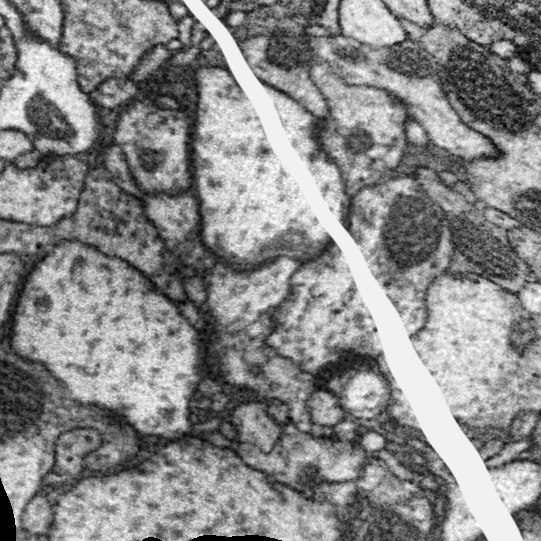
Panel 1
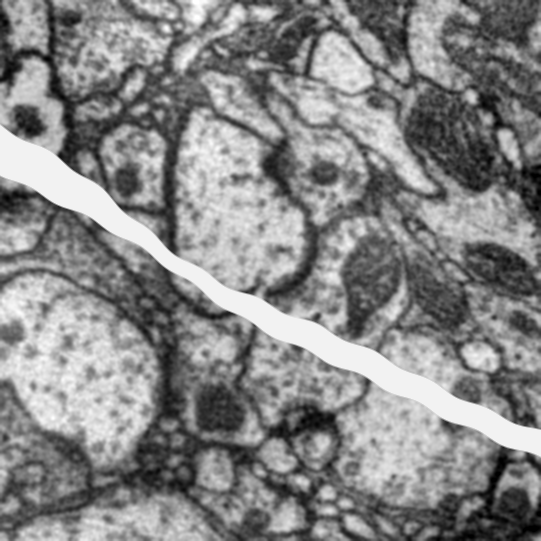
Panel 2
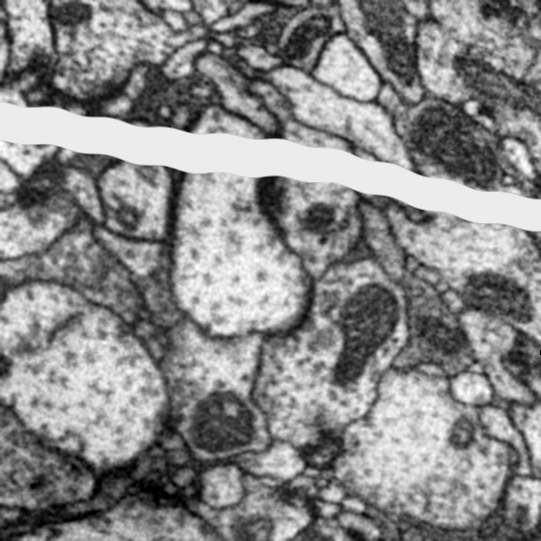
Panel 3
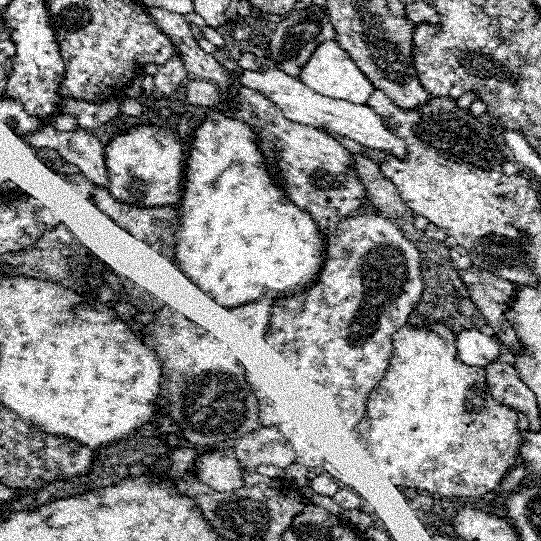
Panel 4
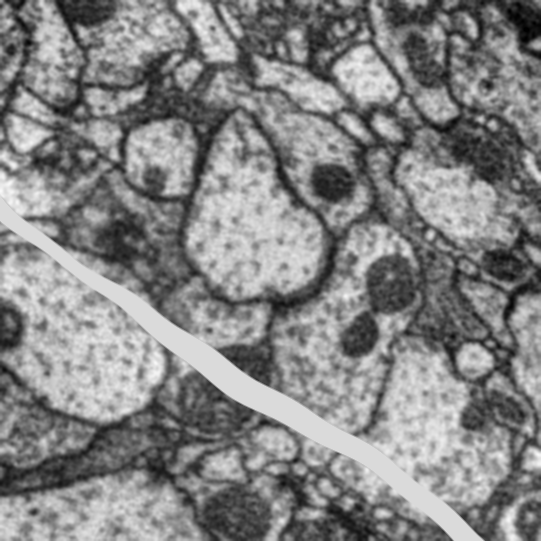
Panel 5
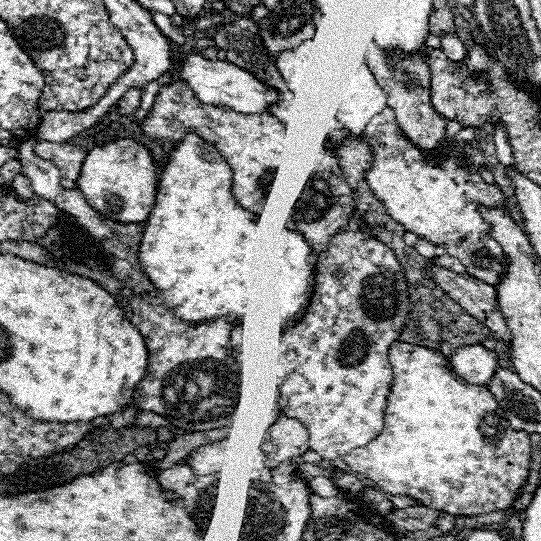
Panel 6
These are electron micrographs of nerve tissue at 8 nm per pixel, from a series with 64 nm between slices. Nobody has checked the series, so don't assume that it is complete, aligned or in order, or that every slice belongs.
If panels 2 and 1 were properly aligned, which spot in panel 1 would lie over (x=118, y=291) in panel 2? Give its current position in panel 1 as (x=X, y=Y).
(x=149, y=260)

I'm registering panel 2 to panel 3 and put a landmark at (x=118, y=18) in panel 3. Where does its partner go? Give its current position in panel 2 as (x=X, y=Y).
(x=110, y=22)

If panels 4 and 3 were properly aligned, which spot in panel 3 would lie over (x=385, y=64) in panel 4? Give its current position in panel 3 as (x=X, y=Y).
(x=394, y=63)

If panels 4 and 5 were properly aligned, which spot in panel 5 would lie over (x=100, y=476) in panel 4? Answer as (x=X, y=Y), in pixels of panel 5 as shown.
(x=98, y=464)

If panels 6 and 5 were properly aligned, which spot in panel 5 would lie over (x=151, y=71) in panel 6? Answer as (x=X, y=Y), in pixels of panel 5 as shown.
(x=203, y=53)

